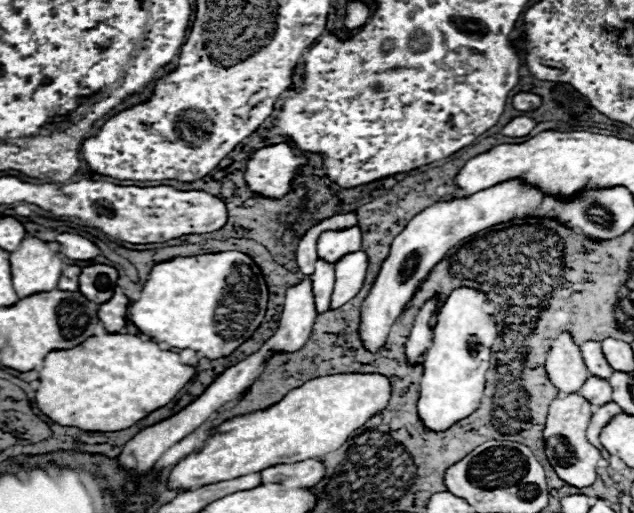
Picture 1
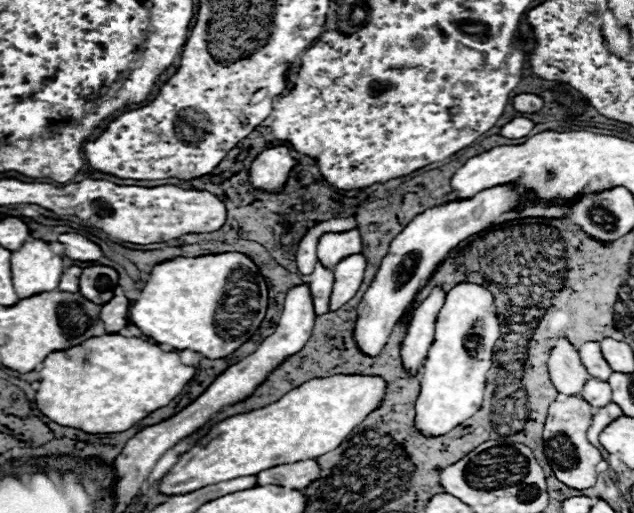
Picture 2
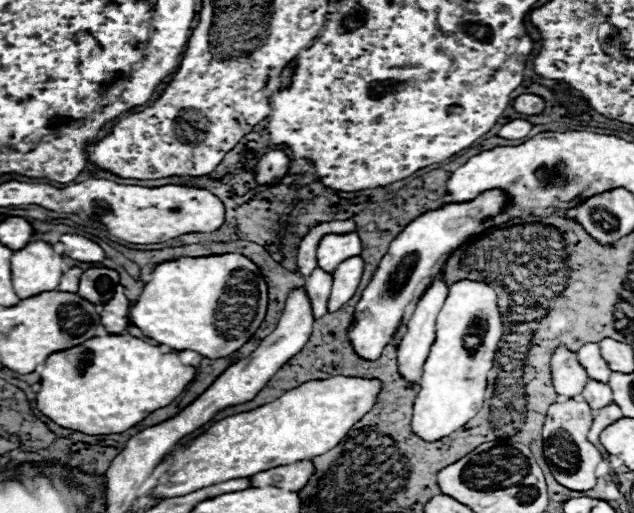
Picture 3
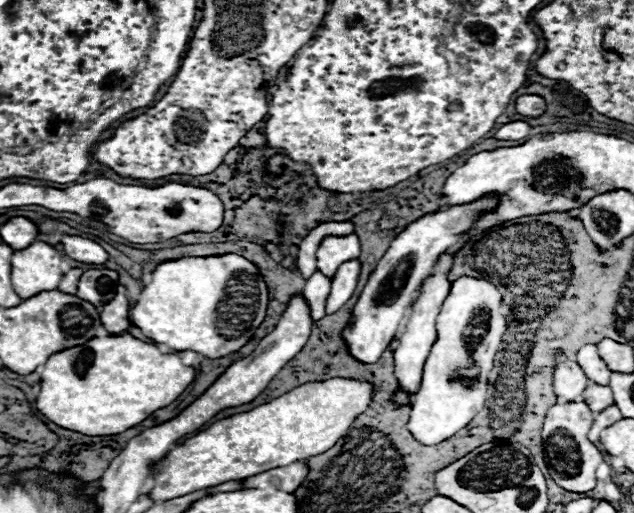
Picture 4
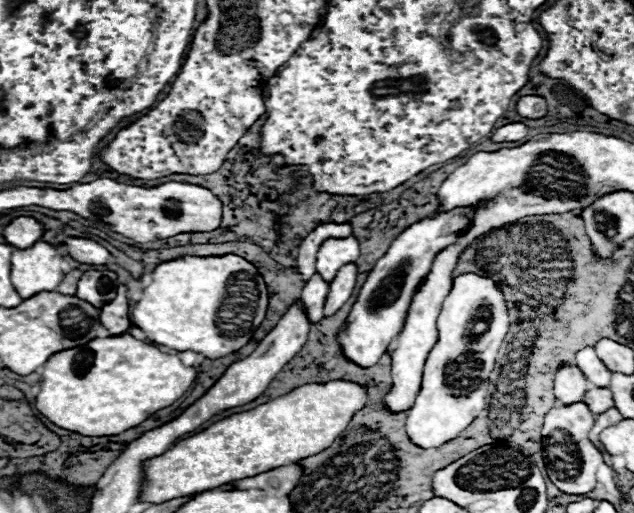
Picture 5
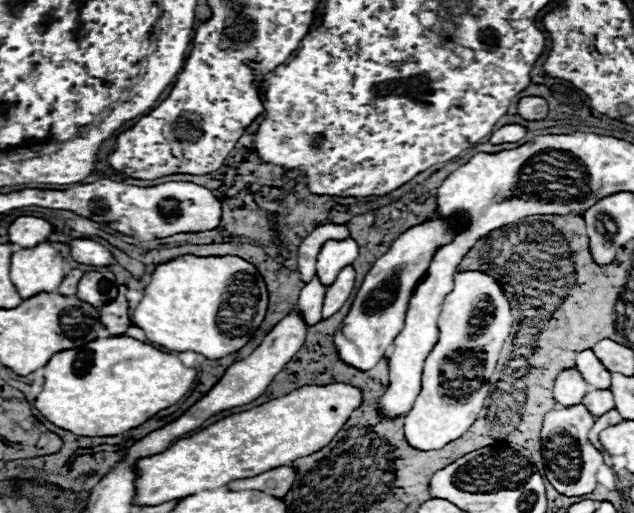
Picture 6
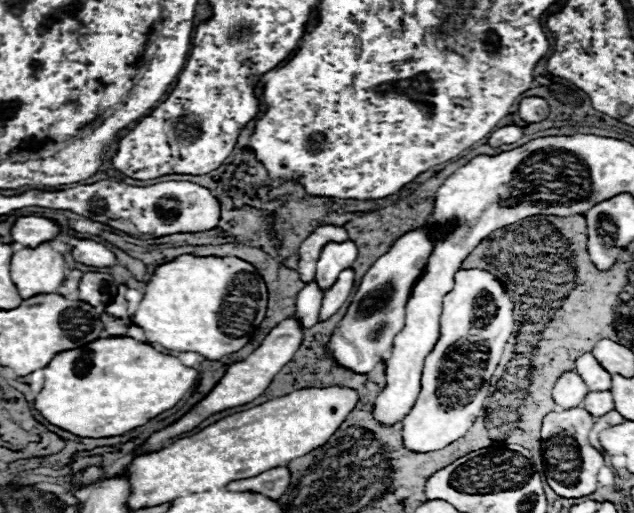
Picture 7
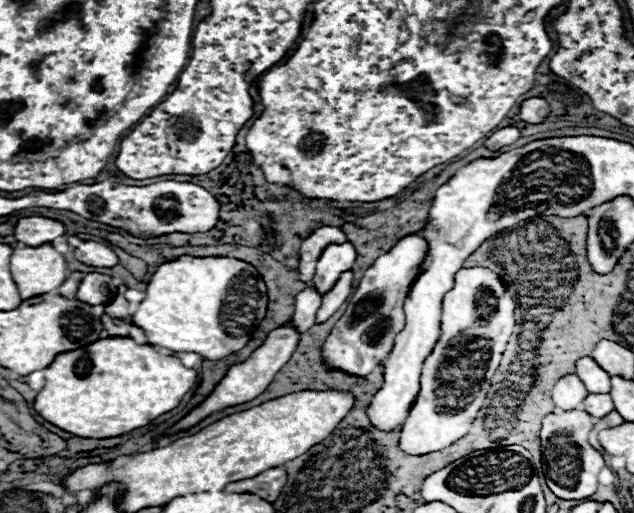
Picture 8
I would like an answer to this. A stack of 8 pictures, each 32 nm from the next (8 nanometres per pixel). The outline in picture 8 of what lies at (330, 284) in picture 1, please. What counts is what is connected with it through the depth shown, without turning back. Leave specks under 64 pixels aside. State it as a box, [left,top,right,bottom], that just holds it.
[292,286,322,334]

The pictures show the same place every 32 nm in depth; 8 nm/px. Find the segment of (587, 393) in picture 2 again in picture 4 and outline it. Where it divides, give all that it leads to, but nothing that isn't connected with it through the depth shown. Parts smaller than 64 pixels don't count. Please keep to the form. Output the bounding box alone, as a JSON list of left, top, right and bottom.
[582,384,614,412]

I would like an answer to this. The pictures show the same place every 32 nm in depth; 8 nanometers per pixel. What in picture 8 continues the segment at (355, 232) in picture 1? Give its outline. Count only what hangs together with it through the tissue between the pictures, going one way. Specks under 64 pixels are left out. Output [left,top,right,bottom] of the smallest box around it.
[310,242,356,294]

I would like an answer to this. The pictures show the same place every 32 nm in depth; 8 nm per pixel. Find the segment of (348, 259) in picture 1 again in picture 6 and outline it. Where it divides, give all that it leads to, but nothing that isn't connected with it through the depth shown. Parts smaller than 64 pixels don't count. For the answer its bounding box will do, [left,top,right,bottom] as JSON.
[322,266,356,320]

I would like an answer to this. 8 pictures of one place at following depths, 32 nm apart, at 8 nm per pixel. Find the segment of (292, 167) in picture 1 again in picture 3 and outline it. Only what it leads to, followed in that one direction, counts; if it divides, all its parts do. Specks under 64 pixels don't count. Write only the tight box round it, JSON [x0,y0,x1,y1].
[256,150,288,184]

